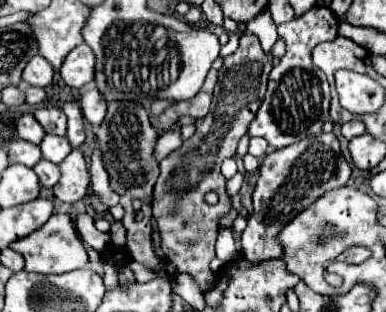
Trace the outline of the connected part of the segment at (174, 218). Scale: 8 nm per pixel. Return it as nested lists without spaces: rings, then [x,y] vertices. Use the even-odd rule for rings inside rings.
[[[243,33],[239,49],[225,57],[223,67],[219,69],[219,81],[213,91],[213,103],[209,113],[195,123],[197,131],[191,139],[167,155],[159,167],[159,179],[153,189],[153,219],[157,221],[161,235],[161,249],[169,263],[175,265],[177,273],[187,273],[195,279],[199,289],[205,293],[215,273],[209,269],[211,259],[215,257],[215,237],[221,229],[221,219],[231,213],[231,197],[227,195],[227,179],[221,175],[219,165],[223,159],[233,157],[237,151],[239,139],[245,135],[249,123],[253,121],[259,105],[263,103],[267,77],[273,67],[273,55],[265,53],[259,45],[259,39],[251,33]],[[207,191],[219,193],[219,203],[209,207],[203,201]]]

